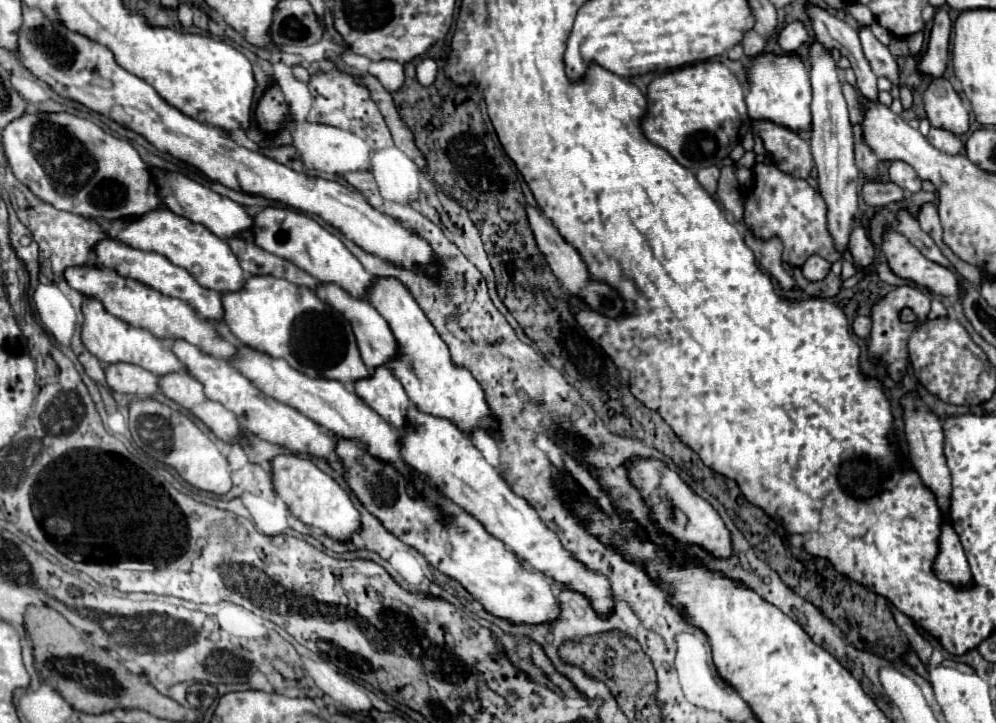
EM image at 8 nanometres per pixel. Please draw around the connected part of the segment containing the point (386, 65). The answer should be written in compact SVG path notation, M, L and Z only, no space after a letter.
M373 62L369 74L375 76L387 92L395 92L403 86L403 66L399 62Z

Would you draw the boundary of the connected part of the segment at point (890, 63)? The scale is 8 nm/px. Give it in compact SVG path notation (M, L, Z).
M861 26L859 28L859 40L865 52L865 58L869 60L873 72L877 72L877 76L885 76L893 82L893 86L897 86L899 82L899 70L897 70L897 62L891 56L889 48L883 46L871 32L869 26Z

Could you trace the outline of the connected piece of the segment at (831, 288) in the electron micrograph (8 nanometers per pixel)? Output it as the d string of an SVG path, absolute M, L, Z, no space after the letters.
M835 262L831 266L829 278L825 278L825 280L819 280L819 282L805 280L805 276L801 274L799 268L793 268L793 278L795 278L797 286L807 296L813 296L813 298L831 298L831 296L837 296L839 290L841 290L841 262Z

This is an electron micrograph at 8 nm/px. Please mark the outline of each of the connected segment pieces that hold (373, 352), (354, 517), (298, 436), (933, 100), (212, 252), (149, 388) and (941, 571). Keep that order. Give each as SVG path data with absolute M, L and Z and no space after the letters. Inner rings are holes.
M321 284L317 288L317 294L319 294L321 300L325 300L329 306L333 306L337 312L341 312L351 322L351 328L353 328L353 334L357 338L357 346L359 346L361 358L363 358L363 362L365 362L365 366L369 370L377 370L379 366L389 366L389 362L397 360L399 344L397 344L387 320L373 308L373 304L369 304L365 298L357 300L357 298L349 296L337 284Z
M275 456L273 458L273 484L277 496L289 506L295 518L307 526L323 530L337 542L351 542L361 532L361 514L355 508L351 496L325 472L321 472L309 458L301 456Z
M175 340L169 346L183 360L189 374L195 376L203 384L207 398L223 404L229 412L233 412L237 416L239 424L243 428L247 428L251 434L255 434L257 438L279 444L295 454L309 454L315 458L323 458L329 464L335 464L341 460L337 456L337 450L335 450L337 442L333 440L333 436L325 428L319 428L313 420L309 420L299 410L295 410L295 408L275 400L271 396L265 396L251 380L241 376L241 372L237 372L229 362L215 358L215 356L209 356L209 354L203 354L197 346L193 346L185 340Z
M933 78L923 94L923 104L931 126L963 134L969 128L969 112L961 94L947 78Z
M161 206L157 212L147 212L137 220L115 220L109 224L109 236L145 252L157 252L165 256L171 264L185 268L203 288L215 292L237 292L245 286L245 272L239 266L237 256L229 244L209 232L203 224L195 224L183 216L173 214L169 208Z
M111 364L105 368L107 384L113 392L153 396L159 392L159 376L133 364Z
M943 524L941 538L939 538L939 554L935 558L933 570L941 580L947 580L955 586L971 584L971 572L969 572L967 558L959 542L959 536L953 532L951 524Z

